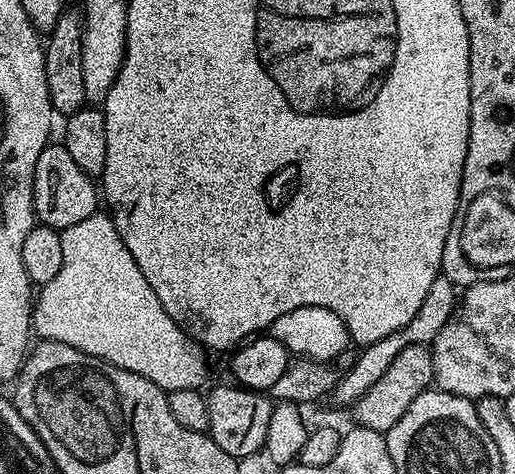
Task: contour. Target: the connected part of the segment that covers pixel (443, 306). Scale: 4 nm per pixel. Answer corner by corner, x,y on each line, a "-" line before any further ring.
443,277
436,278
434,285
430,285
430,289
426,292
426,298
422,301
422,306
418,308
418,313
414,313
414,317
410,317
410,321
405,327
390,333
390,337
382,337
382,341
371,343
369,347
365,347
359,352
361,355
353,361
352,368
349,371
347,368
341,374
334,392
334,399
340,403
347,403
347,405
356,404
367,393
367,390
382,377
382,373
390,368
394,357
398,356
402,349
408,345
431,344
457,310
458,288
456,284

